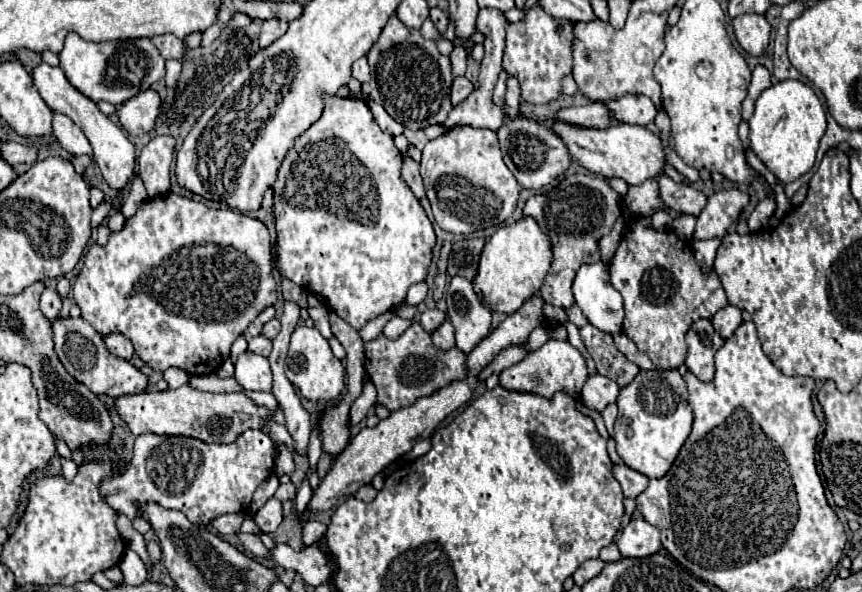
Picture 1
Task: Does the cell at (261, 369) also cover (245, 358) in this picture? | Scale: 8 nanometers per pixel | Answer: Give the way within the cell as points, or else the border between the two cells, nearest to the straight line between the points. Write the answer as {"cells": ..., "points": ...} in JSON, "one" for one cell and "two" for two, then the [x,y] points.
{"cells":"one","points":[[251,368]]}

